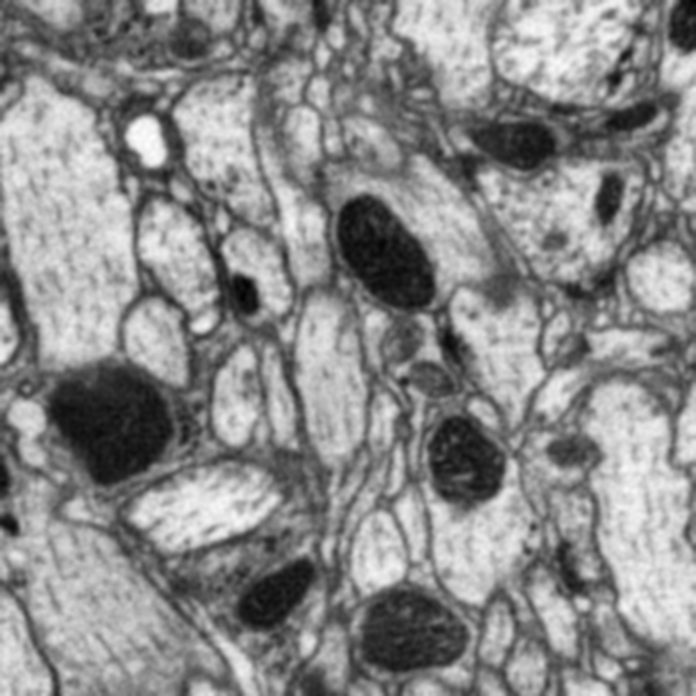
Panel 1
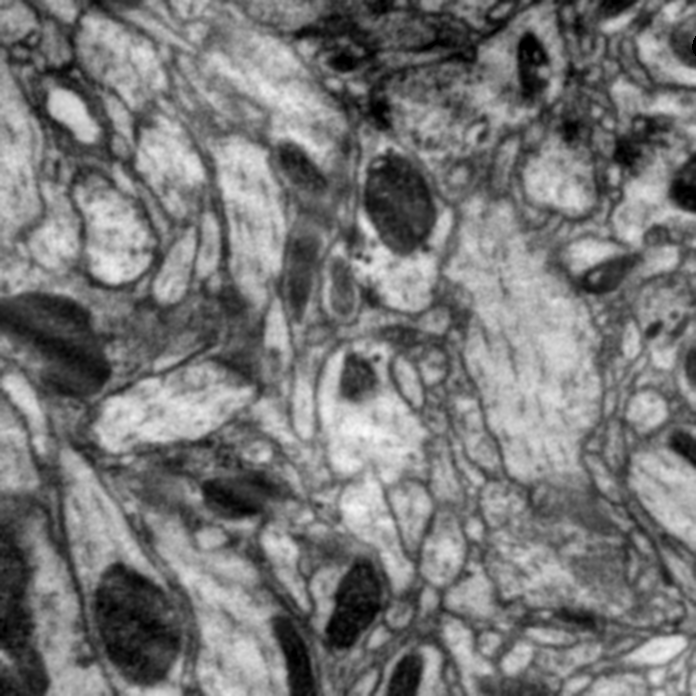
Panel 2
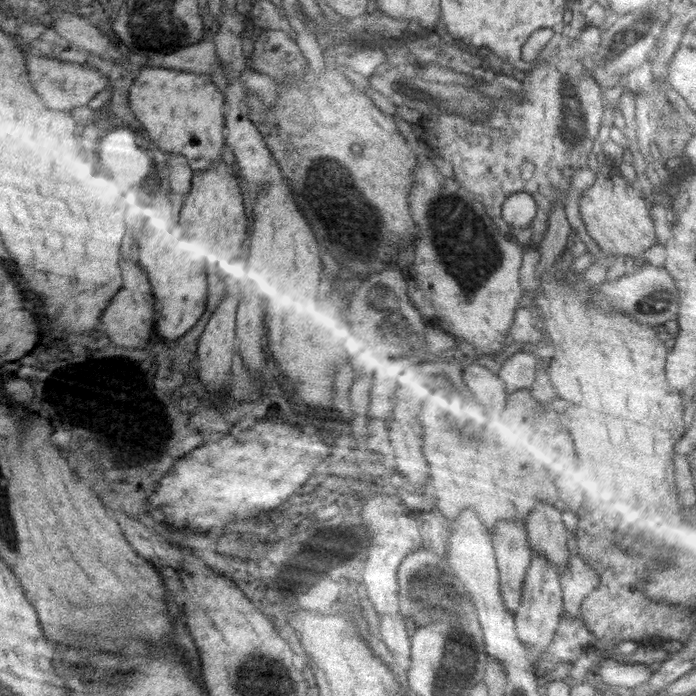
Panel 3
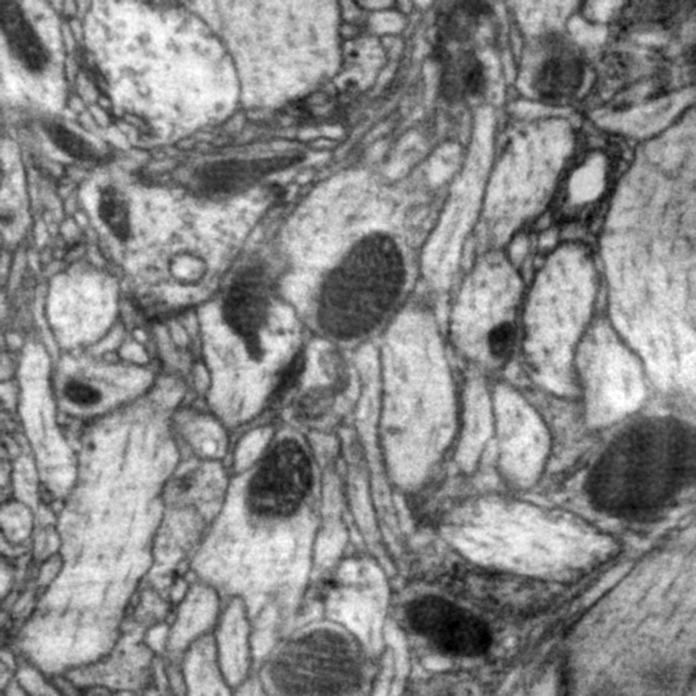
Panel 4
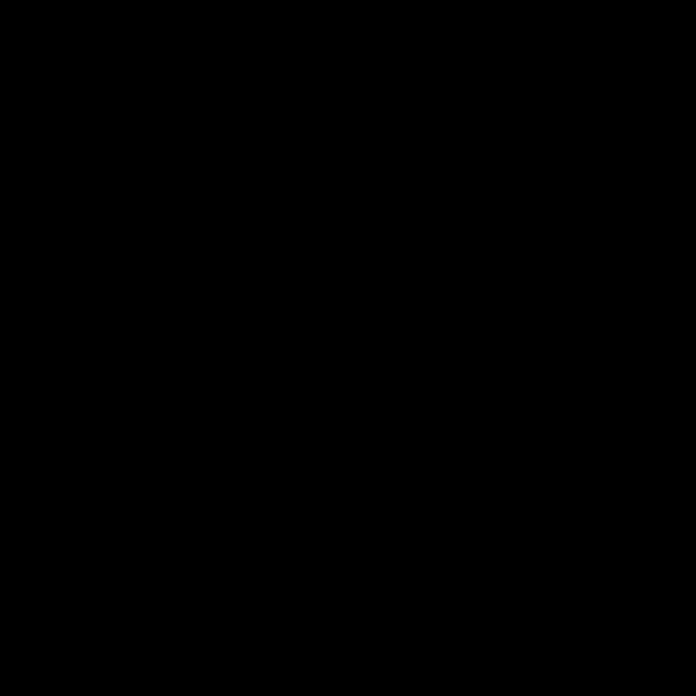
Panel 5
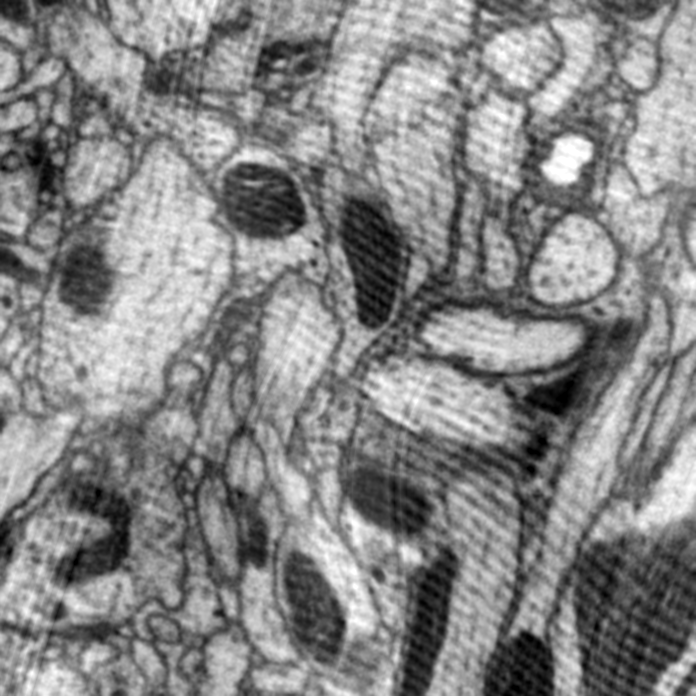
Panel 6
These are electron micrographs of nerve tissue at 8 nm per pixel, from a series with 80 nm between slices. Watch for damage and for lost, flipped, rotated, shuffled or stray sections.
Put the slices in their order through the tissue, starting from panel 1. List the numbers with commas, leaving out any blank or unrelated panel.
1, 4, 3, 2, 6

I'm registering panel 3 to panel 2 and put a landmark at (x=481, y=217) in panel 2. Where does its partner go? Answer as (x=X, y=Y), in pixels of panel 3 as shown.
(x=547, y=249)

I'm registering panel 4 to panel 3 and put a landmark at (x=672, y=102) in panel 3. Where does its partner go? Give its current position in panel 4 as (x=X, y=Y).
(x=3, y=185)

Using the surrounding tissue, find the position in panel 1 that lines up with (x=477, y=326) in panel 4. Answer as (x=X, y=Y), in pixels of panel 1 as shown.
(x=267, y=274)

